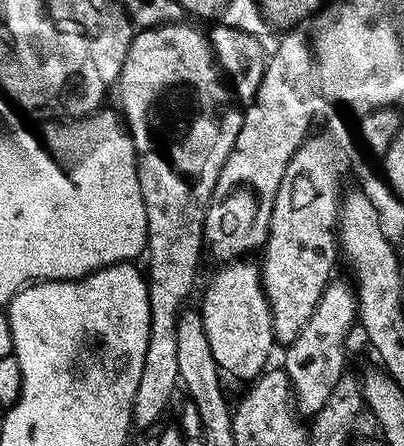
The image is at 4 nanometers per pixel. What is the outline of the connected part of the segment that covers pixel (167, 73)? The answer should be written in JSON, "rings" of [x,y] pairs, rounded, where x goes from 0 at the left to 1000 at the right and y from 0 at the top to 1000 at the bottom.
{"rings":[[[443,49],[436,54],[401,54],[391,63],[356,63],[334,70],[327,94],[317,103],[317,121],[307,130],[307,148],[297,157],[292,168],[292,186],[287,191],[287,206],[292,204],[292,224],[302,231],[297,240],[300,258],[307,262],[307,276],[319,294],[322,314],[332,321],[332,343],[342,348],[342,397],[347,399],[347,435],[356,444],[356,471],[361,473],[361,563],[359,572],[371,574],[371,610],[366,608],[366,626],[361,639],[366,641],[366,695],[371,697],[371,747],[366,749],[366,794],[356,794],[356,830],[347,830],[347,865],[337,865],[337,892],[332,895],[332,937],[327,944],[329,957],[342,960],[371,960],[401,930],[411,924],[411,913],[421,906],[421,895],[431,888],[431,877],[443,877],[446,854],[441,848],[441,823],[436,821],[436,722],[441,720],[441,706],[448,704],[450,693],[463,688],[465,673],[460,661],[470,655],[470,643],[480,637],[480,626],[490,619],[490,590],[498,587],[500,574],[505,583],[505,489],[515,480],[515,462],[525,453],[525,426],[535,426],[535,399],[545,399],[545,381],[554,372],[554,363],[564,363],[564,345],[574,345],[574,327],[584,327],[584,300],[594,300],[594,283],[599,280],[599,253],[611,233],[621,231],[634,211],[634,202],[644,193],[649,170],[658,161],[658,137],[663,132],[661,119],[649,119],[641,83],[621,81],[614,72],[597,72],[582,63],[552,63],[547,58],[530,58],[520,72],[520,81],[507,81],[490,63],[478,63],[475,56],[460,54],[463,49]]]}

